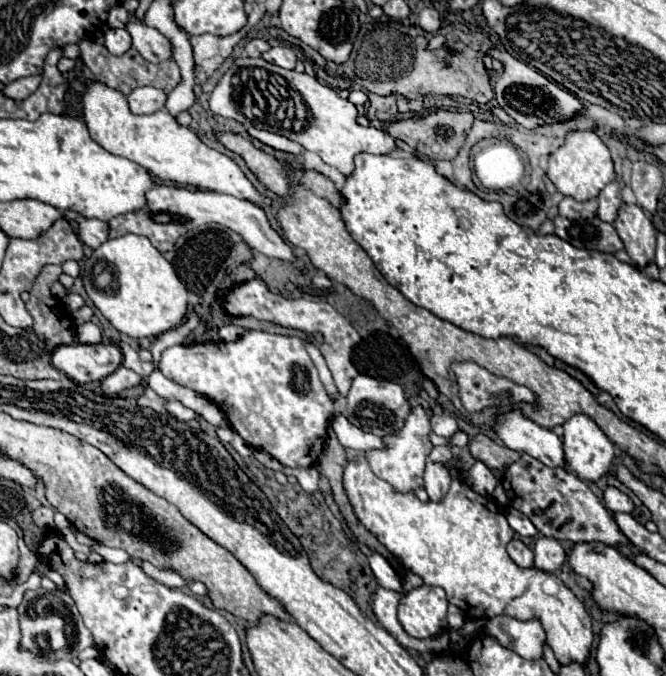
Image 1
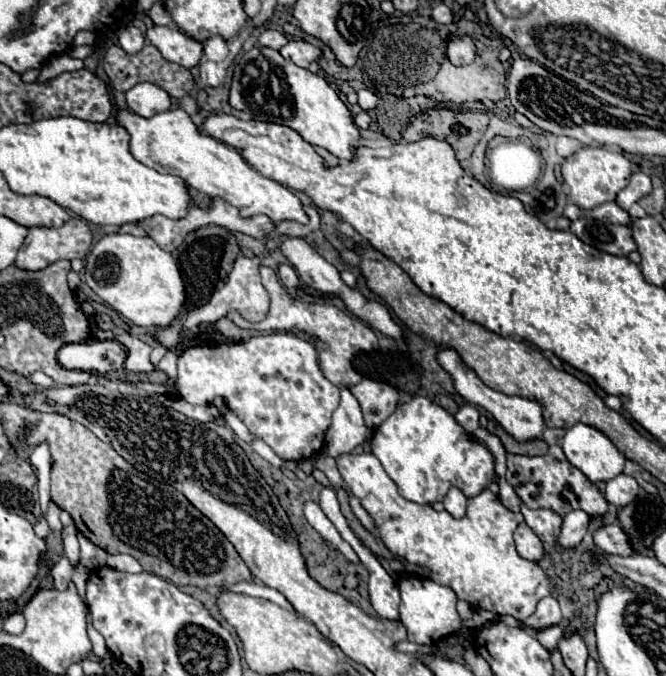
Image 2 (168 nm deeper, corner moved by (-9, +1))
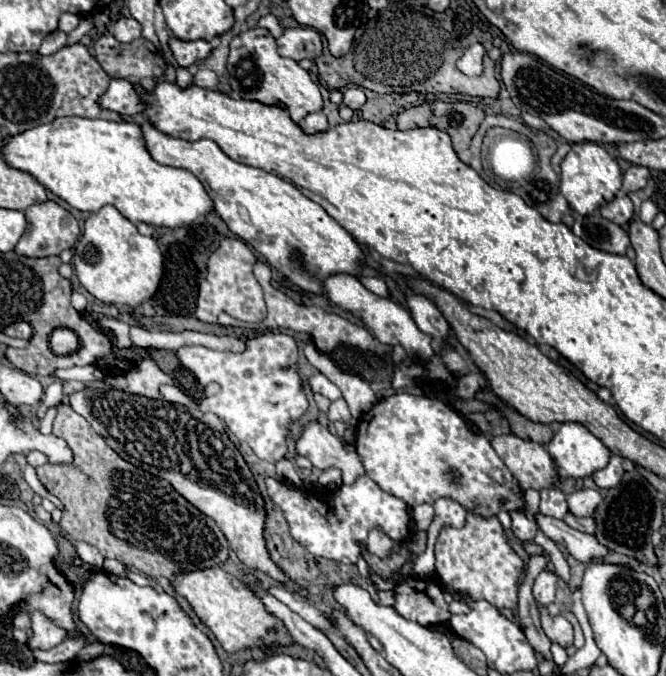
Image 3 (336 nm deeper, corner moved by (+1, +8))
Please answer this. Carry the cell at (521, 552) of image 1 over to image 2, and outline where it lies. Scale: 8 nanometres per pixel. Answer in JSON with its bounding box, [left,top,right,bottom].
[515,523,543,561]

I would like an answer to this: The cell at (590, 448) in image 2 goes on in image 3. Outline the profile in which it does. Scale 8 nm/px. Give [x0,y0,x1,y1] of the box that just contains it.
[547,422,611,478]

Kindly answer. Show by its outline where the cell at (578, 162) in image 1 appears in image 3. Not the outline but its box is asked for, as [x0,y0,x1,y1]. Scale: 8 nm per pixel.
[561,142,621,214]

